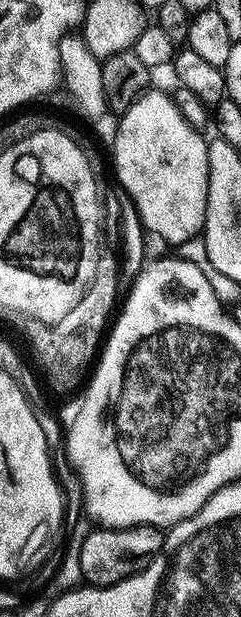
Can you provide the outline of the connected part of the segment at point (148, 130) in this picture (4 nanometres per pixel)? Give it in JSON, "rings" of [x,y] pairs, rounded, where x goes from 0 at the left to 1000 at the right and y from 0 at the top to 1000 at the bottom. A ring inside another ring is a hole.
{"rings":[[[618,147],[598,151],[568,164],[523,178],[494,191],[498,204],[481,209],[481,224],[465,229],[465,254],[456,248],[456,261],[481,266],[481,287],[498,292],[494,305],[531,313],[539,323],[564,332],[568,345],[581,350],[585,361],[618,379],[631,378],[647,384],[668,384],[680,391],[701,391],[714,400],[743,400],[763,391],[788,389],[793,384],[834,382],[846,357],[855,355],[855,323],[863,321],[863,229],[851,217],[834,211],[788,206],[788,199],[772,199],[772,193],[755,193],[755,180],[739,180],[739,173],[714,165],[710,156],[689,149],[643,151]]]}

